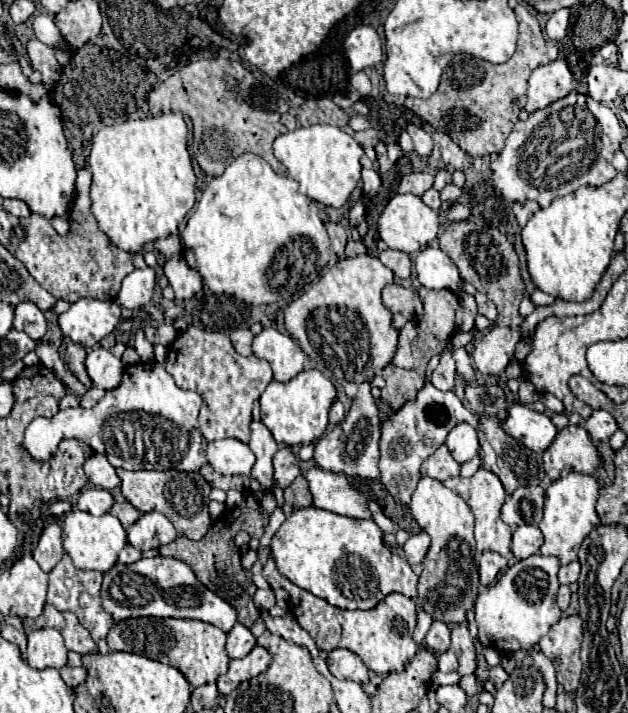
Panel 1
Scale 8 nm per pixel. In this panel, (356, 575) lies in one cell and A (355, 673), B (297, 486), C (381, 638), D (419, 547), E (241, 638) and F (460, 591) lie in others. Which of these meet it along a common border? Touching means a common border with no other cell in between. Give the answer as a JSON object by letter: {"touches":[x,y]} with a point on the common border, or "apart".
{"A":"apart","B":{"touches":[298,508]},"C":{"touches":[325,599]},"D":{"touches":[409,563]},"E":"apart","F":{"touches":[416,585]}}

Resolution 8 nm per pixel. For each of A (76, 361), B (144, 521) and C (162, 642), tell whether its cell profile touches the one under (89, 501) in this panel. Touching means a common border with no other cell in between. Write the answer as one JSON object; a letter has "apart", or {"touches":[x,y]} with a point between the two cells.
{"A":"apart","B":"apart","C":"apart"}

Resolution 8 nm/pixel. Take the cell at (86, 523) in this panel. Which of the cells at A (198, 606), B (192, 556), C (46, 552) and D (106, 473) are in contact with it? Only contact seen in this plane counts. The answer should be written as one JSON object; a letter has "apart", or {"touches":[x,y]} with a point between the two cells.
{"A":{"touches":[109,568]},"B":"apart","C":{"touches":[62,539]},"D":"apart"}

